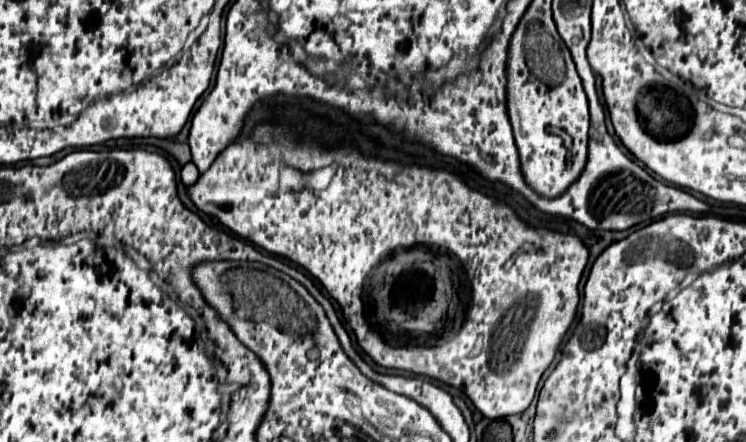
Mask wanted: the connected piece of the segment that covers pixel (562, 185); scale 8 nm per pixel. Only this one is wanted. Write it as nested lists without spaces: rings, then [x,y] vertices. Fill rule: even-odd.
[[[522,19],[518,29],[512,35],[510,51],[508,51],[508,115],[514,129],[516,147],[520,153],[520,165],[524,173],[524,181],[530,185],[534,193],[546,199],[556,199],[568,191],[568,187],[582,175],[588,161],[588,99],[582,89],[582,81],[576,73],[574,63],[566,65],[566,79],[550,87],[534,77],[526,65],[524,57],[524,37],[526,37],[528,21]],[[558,129],[566,131],[572,137],[572,155],[576,165],[568,165],[568,149],[564,137],[558,135]]]

